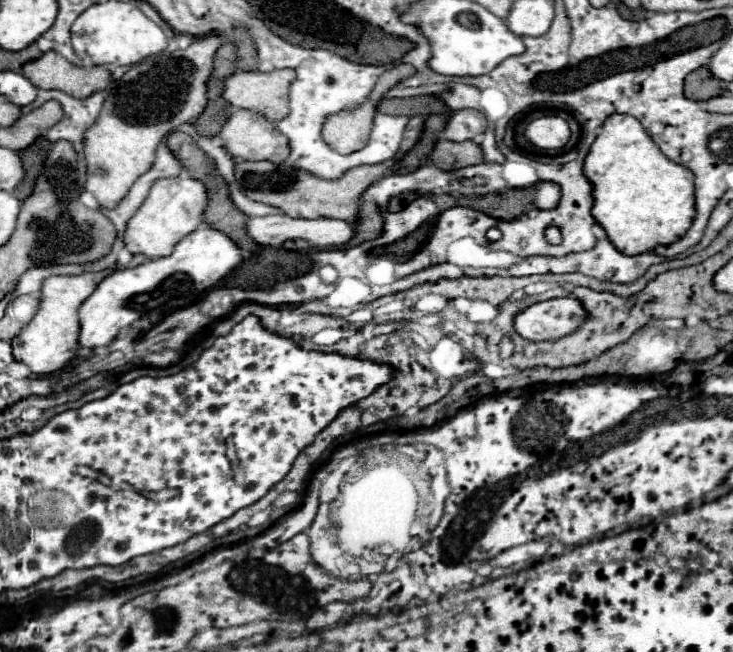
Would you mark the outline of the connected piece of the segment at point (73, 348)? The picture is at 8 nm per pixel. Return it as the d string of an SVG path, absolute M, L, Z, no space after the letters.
M83 272L77 276L49 276L41 284L41 304L33 320L11 340L13 358L29 366L33 374L51 374L65 368L79 348L77 310L109 272Z

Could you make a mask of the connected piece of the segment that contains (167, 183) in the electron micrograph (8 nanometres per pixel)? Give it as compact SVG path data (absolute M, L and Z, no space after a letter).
M165 178L153 182L147 200L139 206L133 218L127 222L123 242L133 254L147 258L161 258L173 252L173 246L191 234L203 222L203 210L207 206L207 190L193 178Z

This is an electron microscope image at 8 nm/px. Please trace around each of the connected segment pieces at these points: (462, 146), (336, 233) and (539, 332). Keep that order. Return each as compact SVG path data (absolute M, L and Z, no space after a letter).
M437 140L431 152L431 162L441 170L457 170L463 166L473 166L483 162L483 154L479 146L471 140L465 140L465 142Z
M277 214L277 216L261 216L261 218L249 218L247 220L247 234L251 240L255 240L261 246L281 246L285 240L307 240L313 248L327 248L327 246L341 246L347 244L355 230L353 224L333 220L333 218L291 218L287 214Z
M553 298L537 302L513 316L513 326L517 334L525 340L541 342L571 334L587 320L587 312L579 300Z

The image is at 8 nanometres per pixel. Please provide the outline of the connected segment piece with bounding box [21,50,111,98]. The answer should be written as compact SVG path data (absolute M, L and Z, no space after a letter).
M55 50L27 62L21 72L37 88L61 90L75 98L87 98L111 82L111 74L103 66L75 66L61 58Z

